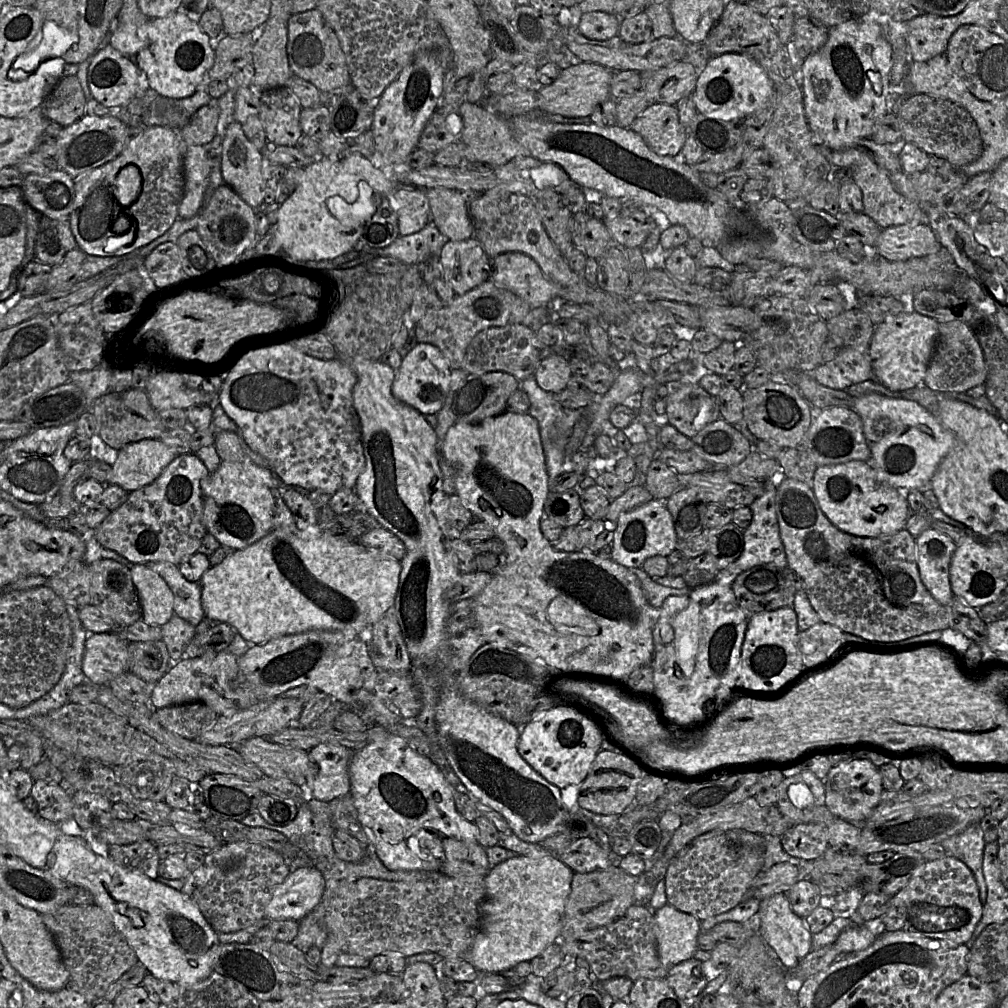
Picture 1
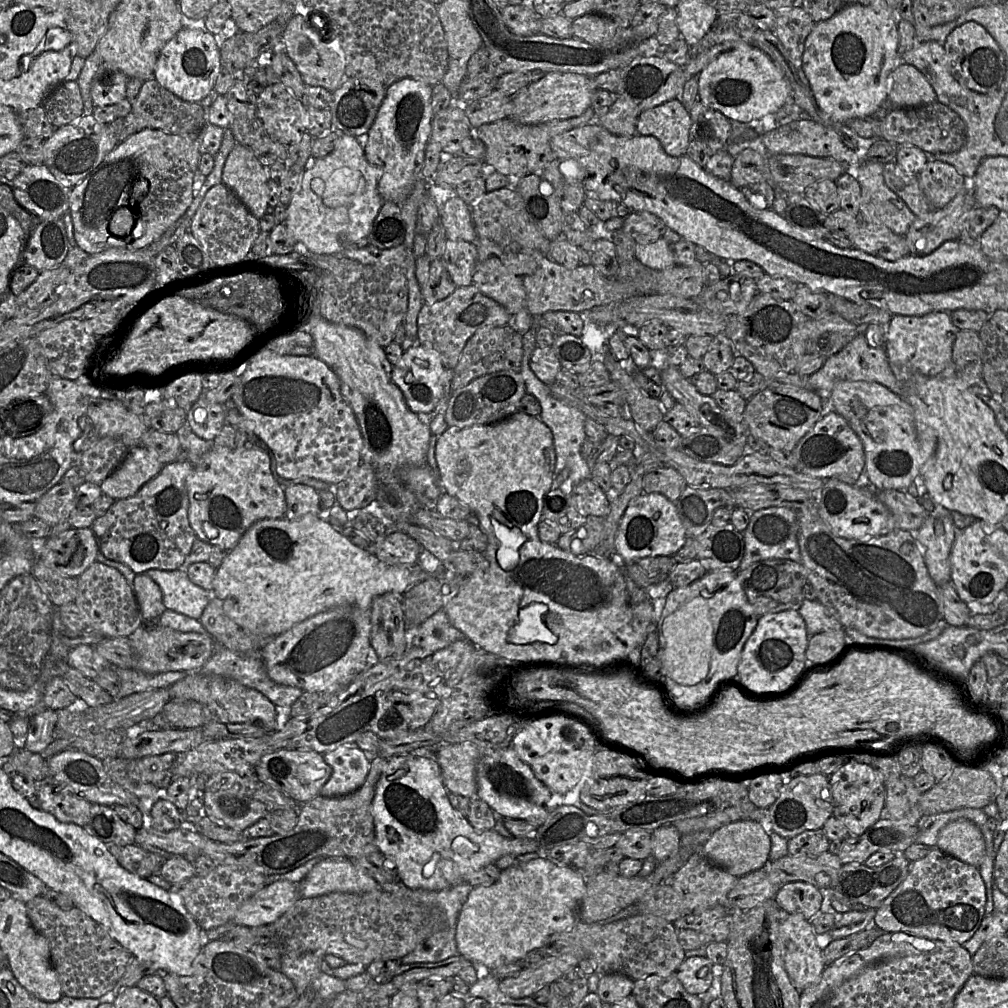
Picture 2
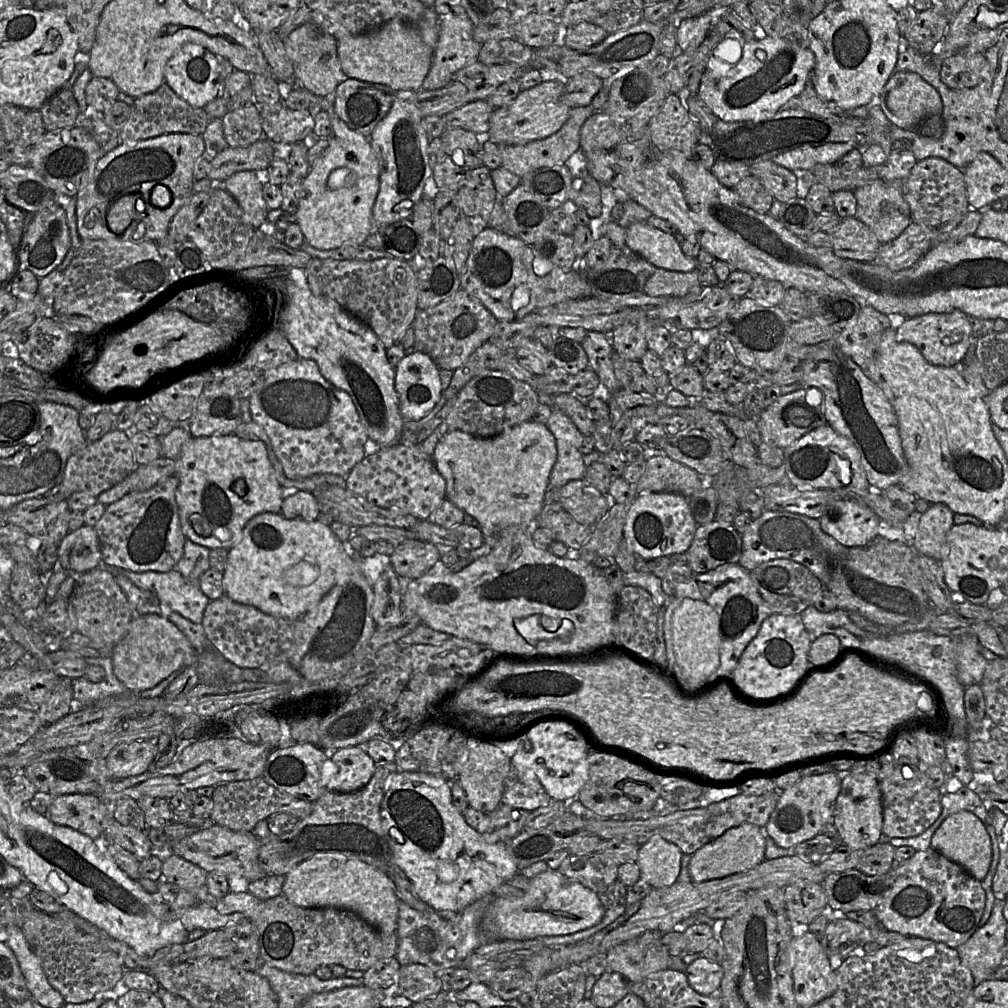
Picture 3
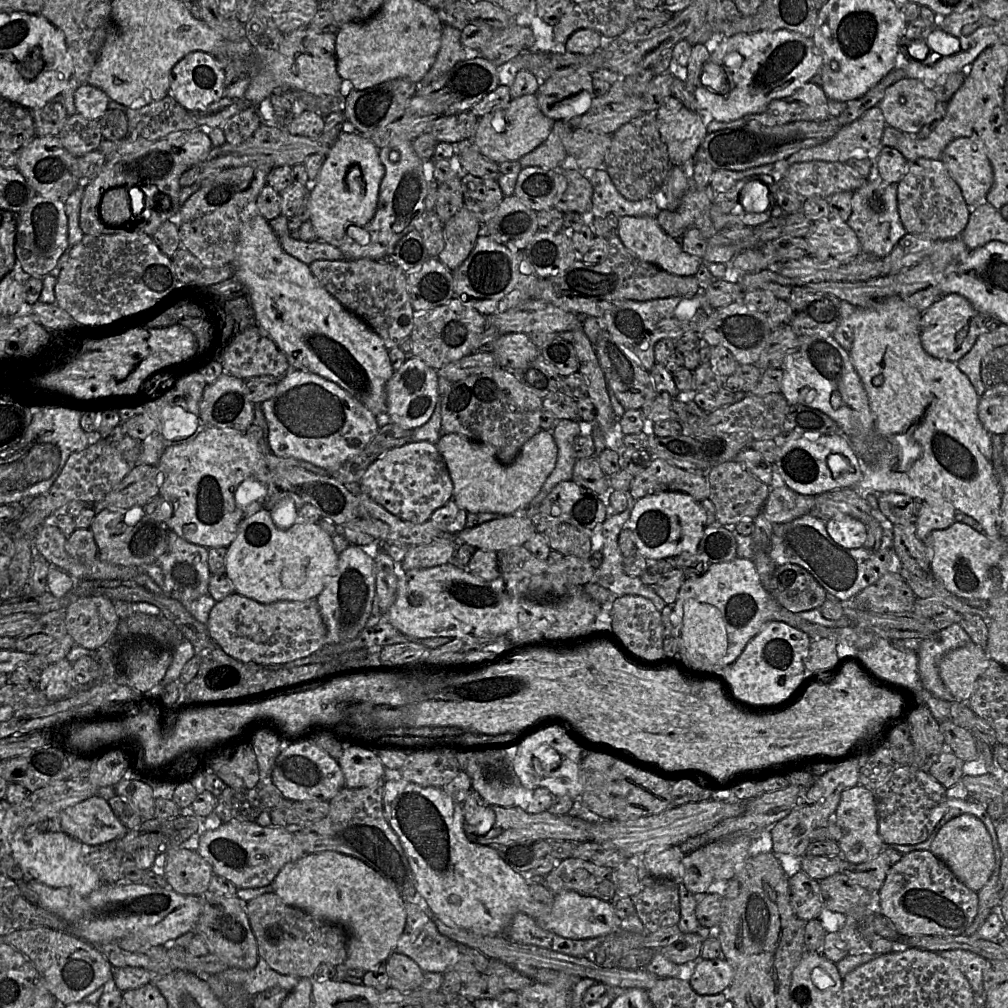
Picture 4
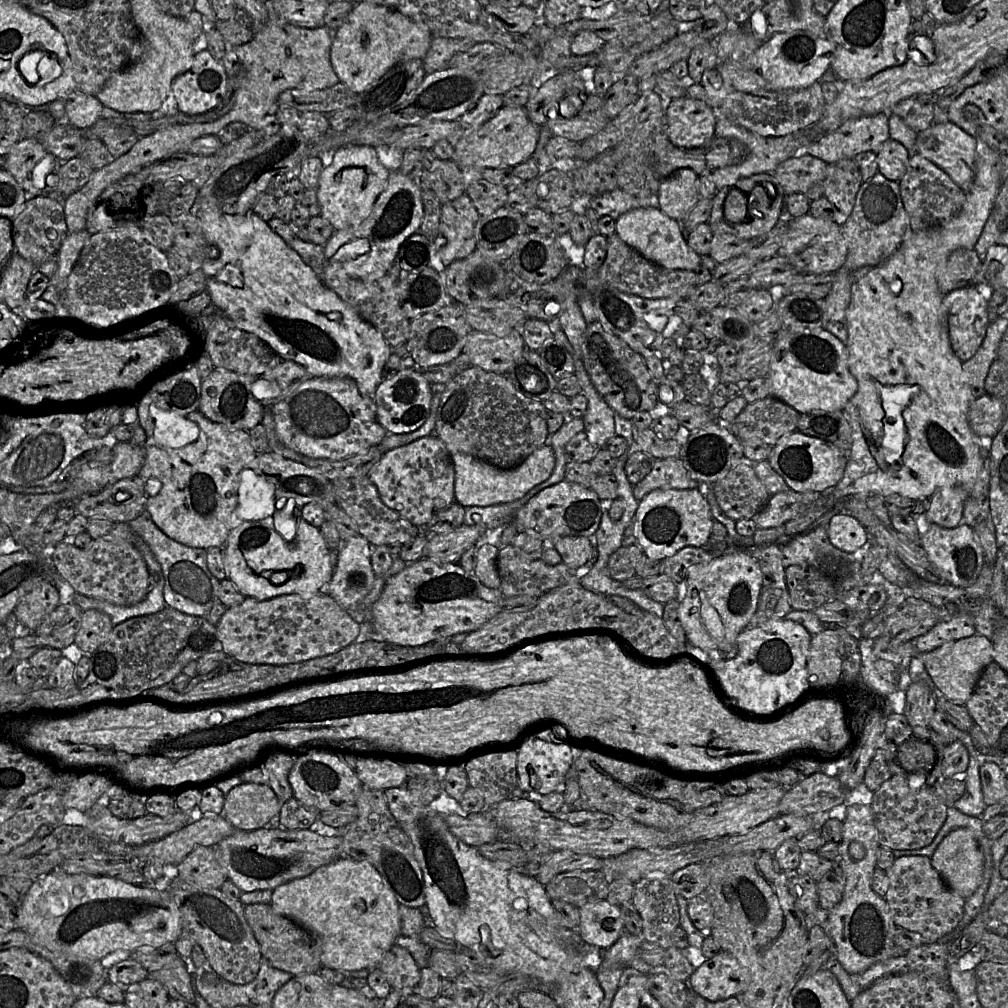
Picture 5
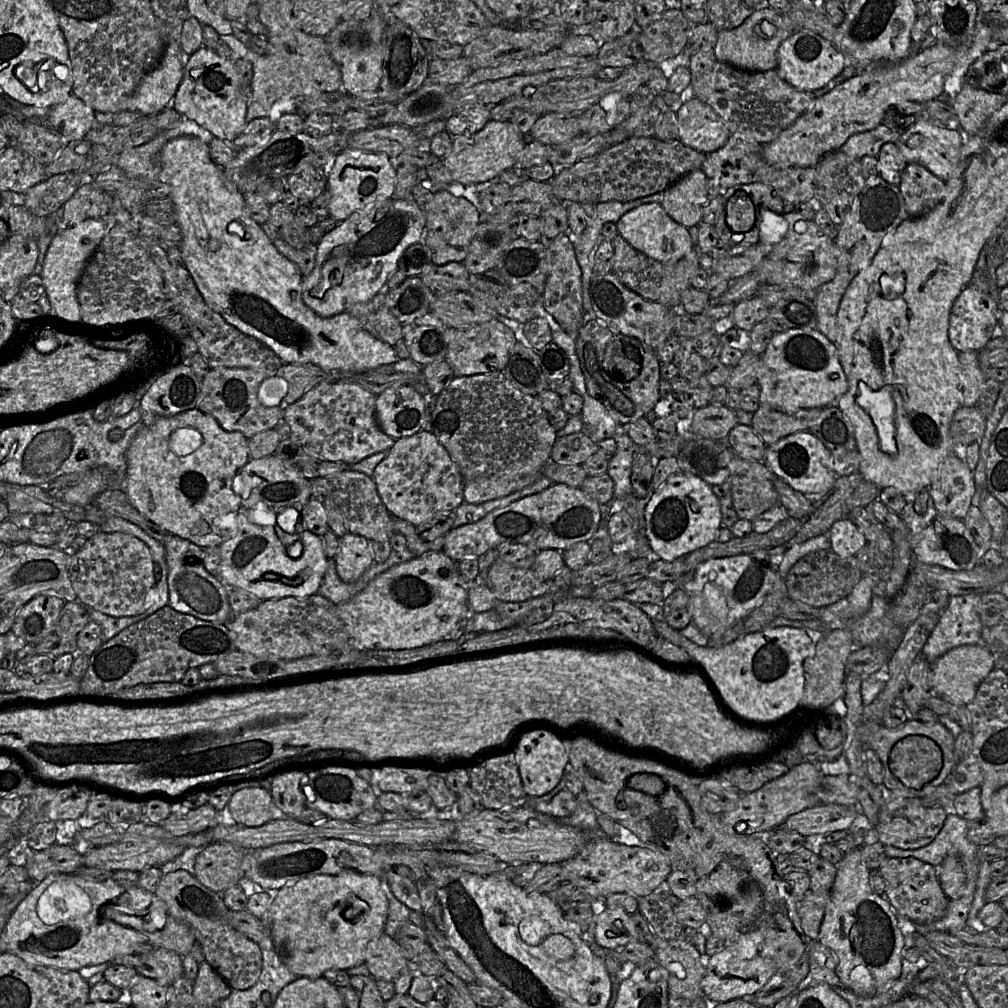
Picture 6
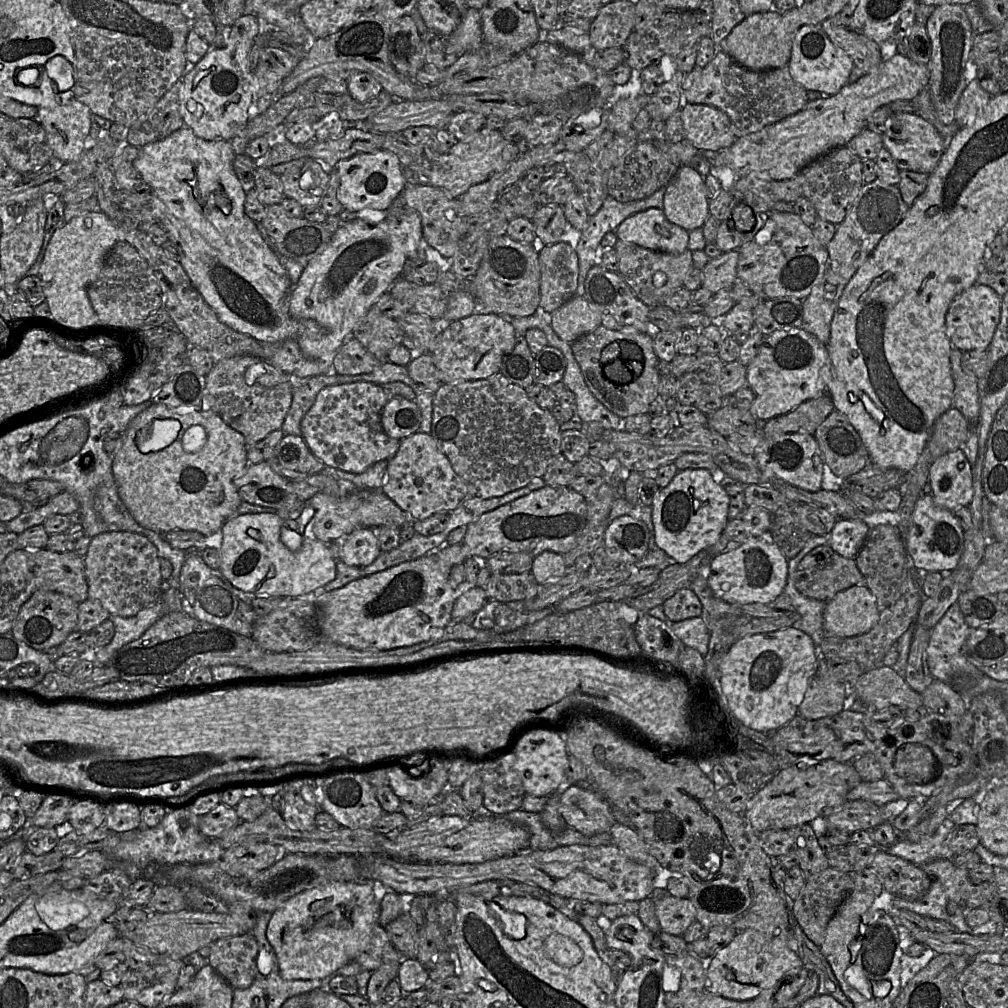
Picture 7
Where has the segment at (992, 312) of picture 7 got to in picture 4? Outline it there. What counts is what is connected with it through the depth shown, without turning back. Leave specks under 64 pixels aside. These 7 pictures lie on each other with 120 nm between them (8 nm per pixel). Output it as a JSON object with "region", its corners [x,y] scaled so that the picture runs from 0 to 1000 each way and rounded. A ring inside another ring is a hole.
{"region":[[[937,292],[917,310],[914,310],[912,324],[916,346],[924,353],[949,360],[967,341],[972,325],[966,321],[968,308],[951,292]]]}

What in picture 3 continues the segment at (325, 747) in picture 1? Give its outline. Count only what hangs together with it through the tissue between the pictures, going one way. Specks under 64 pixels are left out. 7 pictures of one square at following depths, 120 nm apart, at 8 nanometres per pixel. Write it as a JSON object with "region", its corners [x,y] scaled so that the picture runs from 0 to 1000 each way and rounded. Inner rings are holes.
{"region":[[[343,741],[335,744],[323,745],[326,747],[326,752],[334,761],[334,767],[325,778],[326,786],[347,787],[360,782],[369,772],[373,757],[357,741]]]}

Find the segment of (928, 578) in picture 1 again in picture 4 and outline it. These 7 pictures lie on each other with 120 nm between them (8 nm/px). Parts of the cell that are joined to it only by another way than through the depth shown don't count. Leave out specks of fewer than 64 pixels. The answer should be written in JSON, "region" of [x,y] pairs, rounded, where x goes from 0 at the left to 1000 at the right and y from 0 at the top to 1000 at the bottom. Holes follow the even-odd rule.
{"region":[[[916,498],[909,516],[909,531],[919,537],[927,526],[936,526],[947,518],[948,506],[943,499],[931,499],[926,502]]]}

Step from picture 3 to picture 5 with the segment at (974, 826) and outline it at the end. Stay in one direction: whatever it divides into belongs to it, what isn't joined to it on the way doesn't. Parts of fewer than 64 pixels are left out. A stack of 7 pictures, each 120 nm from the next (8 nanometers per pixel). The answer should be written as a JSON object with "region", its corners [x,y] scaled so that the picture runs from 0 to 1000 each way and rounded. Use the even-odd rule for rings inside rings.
{"region":[[[951,821],[938,828],[924,854],[938,877],[956,892],[962,890],[975,873],[975,847],[960,821]]]}

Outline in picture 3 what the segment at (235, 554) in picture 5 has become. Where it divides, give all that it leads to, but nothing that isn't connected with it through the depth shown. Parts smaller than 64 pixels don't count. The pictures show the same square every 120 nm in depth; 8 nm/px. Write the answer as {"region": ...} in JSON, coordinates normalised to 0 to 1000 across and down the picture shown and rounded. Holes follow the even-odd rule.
{"region":[[[262,508],[252,512],[241,525],[238,536],[227,545],[221,566],[222,590],[231,596],[251,601],[263,609],[294,616],[309,604],[335,578],[351,567],[352,551],[347,551],[327,522],[300,515],[284,515],[279,509]]]}

